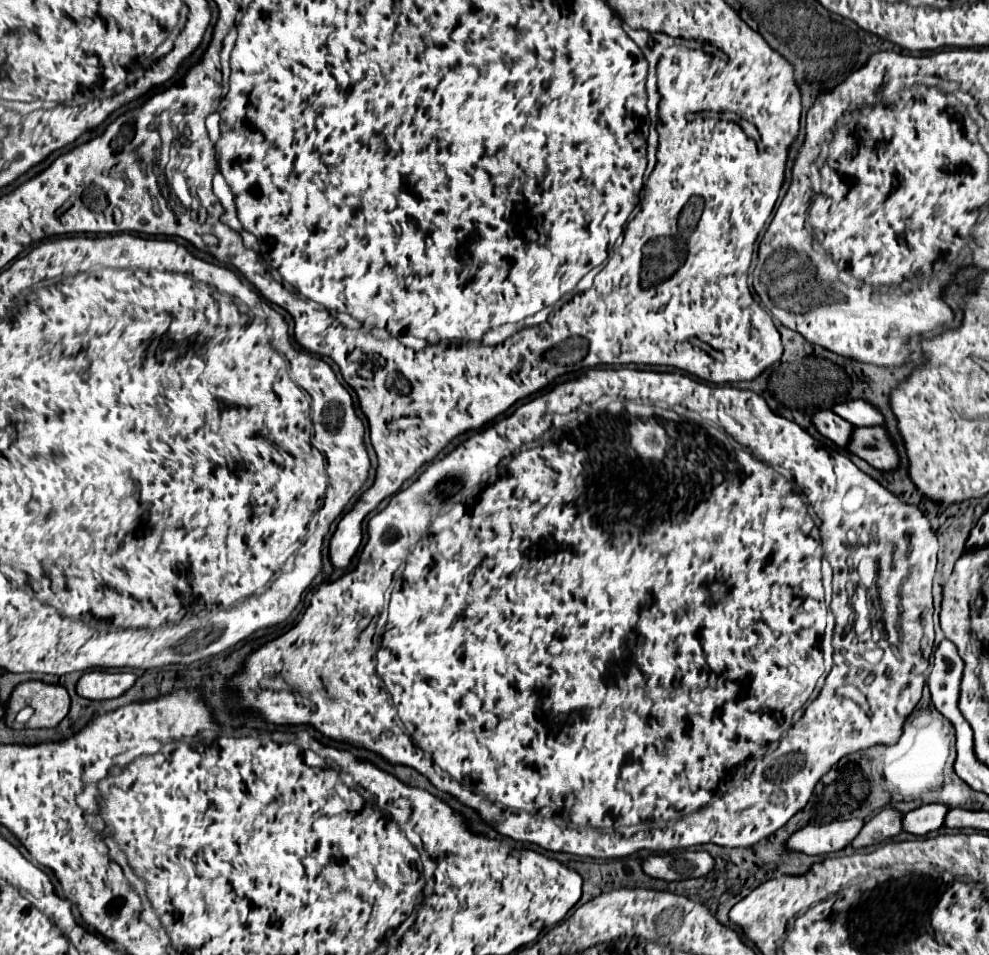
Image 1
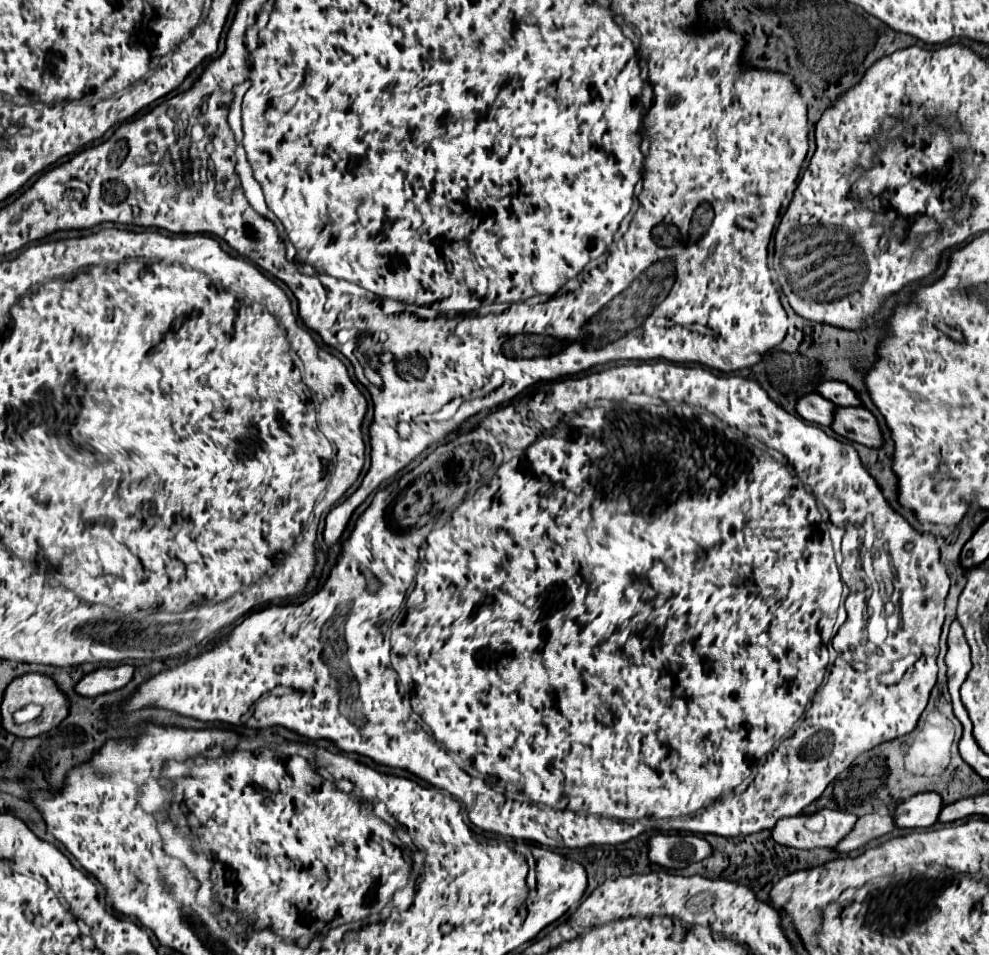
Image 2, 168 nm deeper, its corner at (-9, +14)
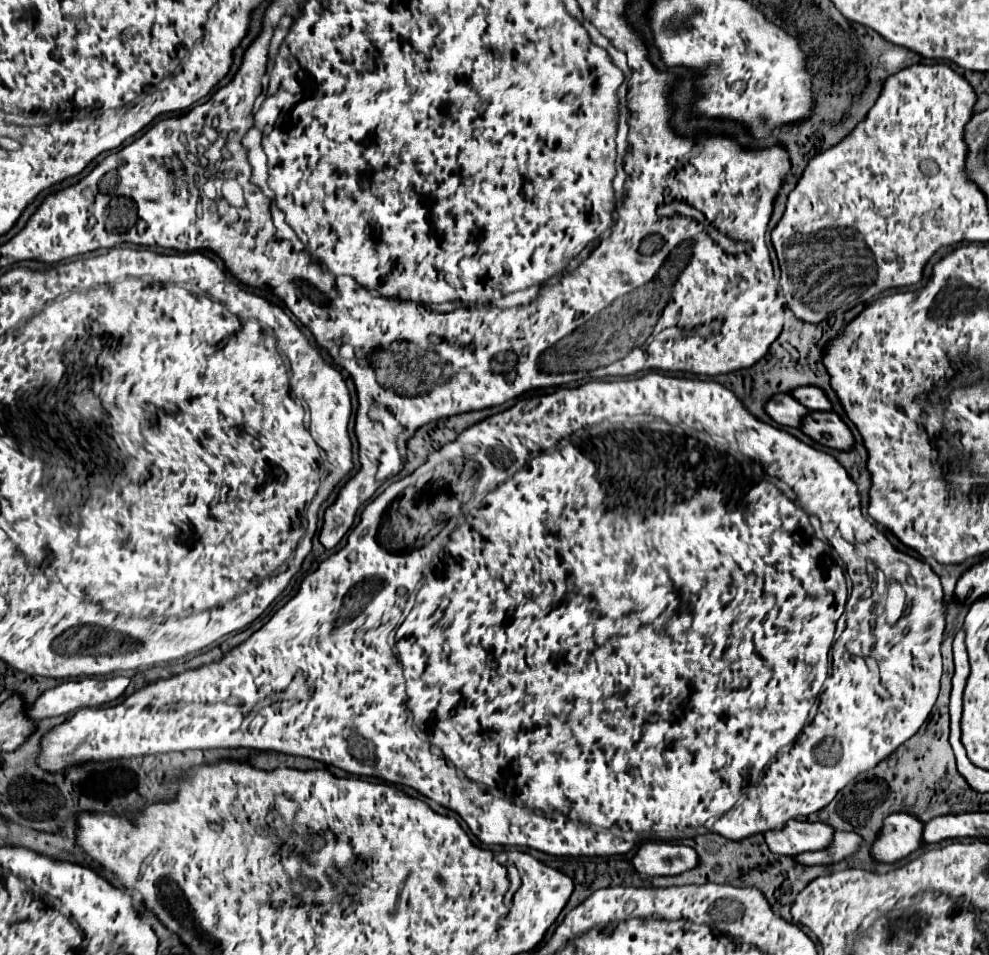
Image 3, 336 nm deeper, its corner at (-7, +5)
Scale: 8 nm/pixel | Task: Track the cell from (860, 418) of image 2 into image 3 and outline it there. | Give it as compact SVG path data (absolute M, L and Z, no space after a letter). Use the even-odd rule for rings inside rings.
M831 410L827 412L807 412L801 420L801 432L821 446L849 450L853 446L853 434L847 424Z

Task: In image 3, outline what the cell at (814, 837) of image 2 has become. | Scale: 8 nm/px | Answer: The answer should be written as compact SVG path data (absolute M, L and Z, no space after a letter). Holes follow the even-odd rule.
M789 820L779 830L765 832L765 842L773 854L795 856L801 852L823 850L833 840L833 828L823 822Z

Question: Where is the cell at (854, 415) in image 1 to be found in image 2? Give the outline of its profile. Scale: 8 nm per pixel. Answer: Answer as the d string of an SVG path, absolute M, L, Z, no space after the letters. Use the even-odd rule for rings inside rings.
M825 381L823 385L819 385L817 393L821 393L825 399L833 401L839 407L861 407L859 393L853 387L849 387L847 383Z

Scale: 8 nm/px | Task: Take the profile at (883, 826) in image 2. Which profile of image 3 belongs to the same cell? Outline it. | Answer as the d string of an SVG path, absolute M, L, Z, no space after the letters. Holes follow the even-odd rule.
M835 832L833 834L833 842L825 850L805 852L805 854L797 854L793 858L799 864L805 864L805 866L813 866L813 864L835 864L835 862L847 858L849 854L853 854L859 846L861 846L861 836L849 834L849 832Z

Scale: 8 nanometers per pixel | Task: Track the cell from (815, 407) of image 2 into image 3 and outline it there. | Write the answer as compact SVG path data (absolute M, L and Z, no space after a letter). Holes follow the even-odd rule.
M773 394L773 398L767 400L765 412L781 426L801 426L801 414L805 414L805 408L793 400L789 394Z

